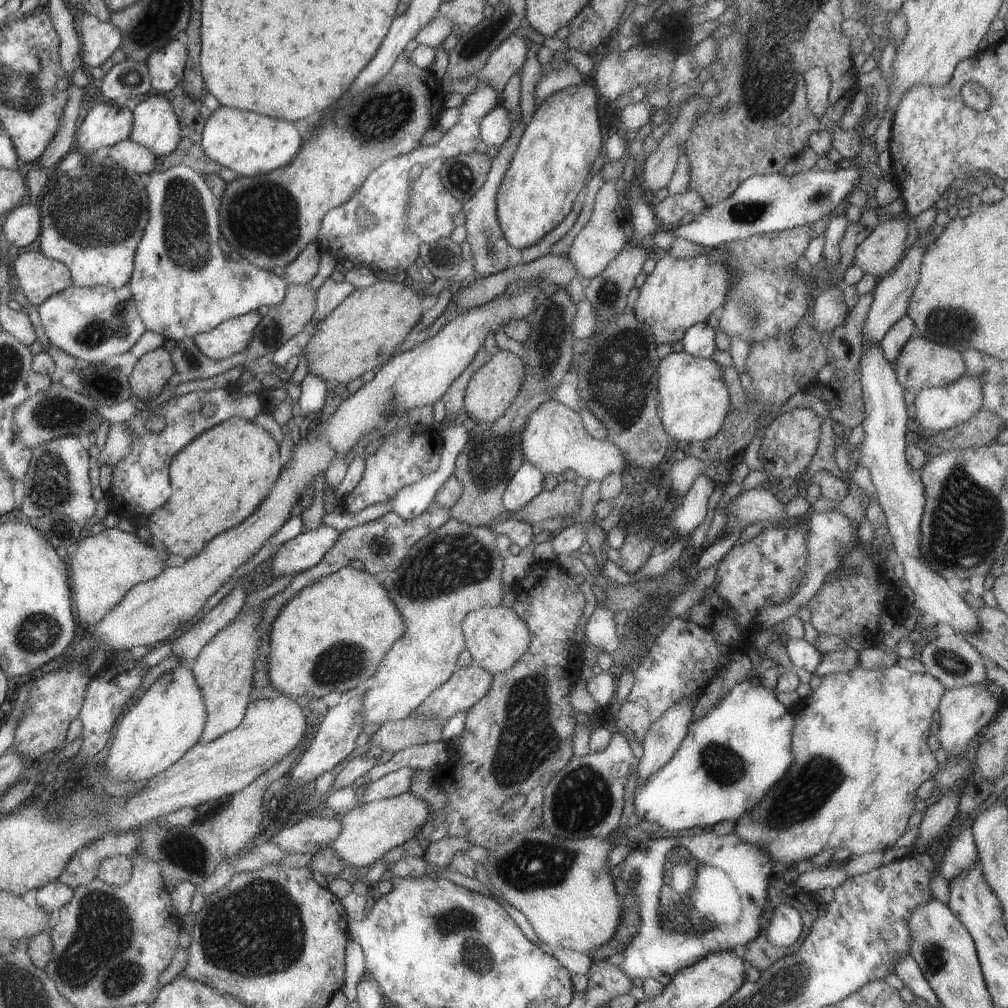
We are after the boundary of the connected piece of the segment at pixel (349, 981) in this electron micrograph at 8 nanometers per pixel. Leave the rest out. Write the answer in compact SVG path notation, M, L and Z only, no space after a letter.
M348 936L344 950L344 984L340 988L351 1007L355 1003L356 986L359 980L369 977L364 970L362 948Z

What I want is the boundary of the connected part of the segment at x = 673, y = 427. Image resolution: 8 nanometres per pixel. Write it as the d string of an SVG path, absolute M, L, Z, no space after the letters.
M683 351L670 352L658 360L659 418L672 445L679 447L709 440L719 432L730 409L729 390L719 368L721 365L711 358L695 358Z

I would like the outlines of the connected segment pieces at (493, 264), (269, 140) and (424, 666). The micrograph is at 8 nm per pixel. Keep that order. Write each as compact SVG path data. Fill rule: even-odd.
M507 111L507 116L511 120L511 132L507 136L507 140L503 144L499 144L497 154L491 158L491 168L487 172L485 182L483 186L473 194L473 196L462 203L462 210L465 215L464 227L466 228L466 242L470 246L474 275L478 276L487 276L492 275L498 272L501 272L507 266L507 247L509 244L505 242L503 238L503 232L499 226L499 220L497 220L496 214L496 204L495 204L495 194L497 194L497 188L503 180L503 175L505 170L517 150L517 145L519 139L522 137L523 129L525 124L523 124L519 119L520 117L513 114L512 111Z
M219 106L202 129L203 153L221 167L241 176L255 176L282 168L293 161L301 148L302 137L293 123L250 111Z
M448 517L439 528L428 532L412 544L401 564L393 572L379 572L374 576L383 584L395 608L403 616L405 632L393 643L374 676L365 686L360 709L363 725L405 719L457 670L456 660L459 652L466 648L461 628L463 618L469 611L478 608L501 606L503 558L495 544L495 534L489 525L471 526Z

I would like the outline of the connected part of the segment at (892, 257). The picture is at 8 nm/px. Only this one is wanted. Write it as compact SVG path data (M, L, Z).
M904 210L899 216L881 218L854 250L855 263L864 274L873 274L877 279L884 276L902 259L907 235L907 223L912 217Z

